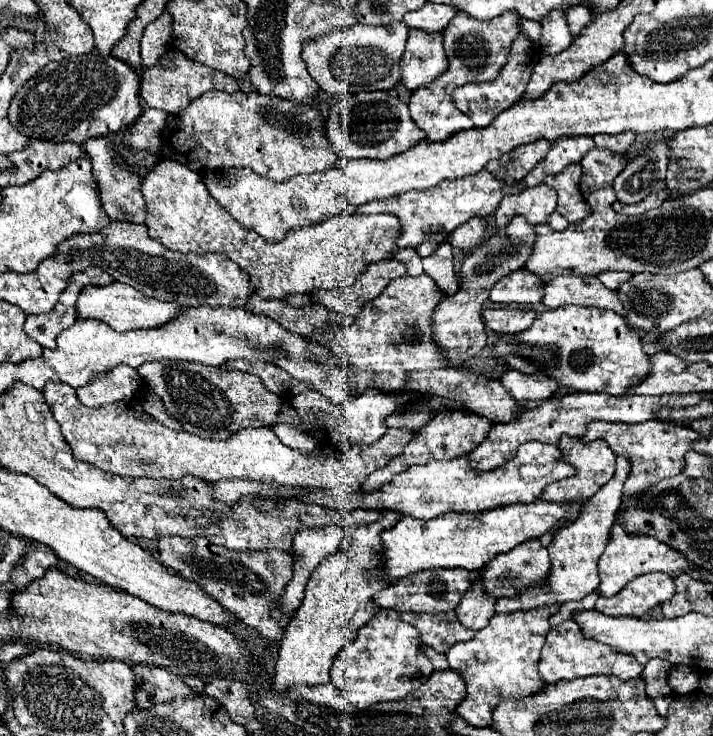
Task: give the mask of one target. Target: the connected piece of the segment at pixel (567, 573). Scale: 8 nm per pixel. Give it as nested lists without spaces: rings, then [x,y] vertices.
[[[617,456],[617,468],[615,468],[613,478],[585,502],[583,512],[575,522],[567,524],[553,536],[553,542],[547,548],[549,560],[551,560],[549,576],[543,582],[533,584],[531,588],[527,588],[525,592],[519,592],[513,598],[517,602],[517,610],[531,610],[531,608],[545,606],[545,604],[581,600],[599,588],[597,560],[599,560],[601,552],[605,550],[605,544],[609,542],[609,532],[611,532],[611,526],[615,524],[615,514],[617,514],[617,510],[621,506],[621,498],[623,498],[623,484],[625,484],[629,472],[631,472],[629,458]]]

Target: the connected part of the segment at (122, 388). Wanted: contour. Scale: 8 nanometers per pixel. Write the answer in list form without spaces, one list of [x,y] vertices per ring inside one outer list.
[[[119,364],[113,370],[101,376],[95,376],[87,386],[81,386],[77,390],[77,396],[85,406],[97,408],[103,404],[111,404],[113,400],[123,400],[125,396],[135,398],[143,390],[145,390],[145,384],[141,376],[137,376],[135,368]]]

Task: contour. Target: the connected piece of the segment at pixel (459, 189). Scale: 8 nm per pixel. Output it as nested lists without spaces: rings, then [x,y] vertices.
[[[483,168],[481,172],[477,172],[473,176],[465,176],[465,178],[451,180],[451,182],[447,180],[447,182],[441,182],[441,184],[427,188],[427,190],[409,190],[405,194],[391,196],[385,200],[373,200],[373,202],[361,206],[357,212],[359,214],[387,212],[387,214],[399,216],[401,236],[397,238],[397,244],[401,248],[415,248],[431,232],[453,232],[457,226],[465,224],[467,220],[471,220],[475,216],[483,216],[483,218],[493,216],[497,206],[499,206],[499,200],[505,194],[517,194],[525,188],[527,186],[523,182],[511,186],[511,184],[505,184],[501,180],[495,180],[495,176]]]

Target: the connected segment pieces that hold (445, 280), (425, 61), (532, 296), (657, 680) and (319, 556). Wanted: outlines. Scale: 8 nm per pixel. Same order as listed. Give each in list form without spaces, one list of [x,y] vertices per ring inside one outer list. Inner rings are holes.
[[[441,244],[431,256],[423,258],[423,270],[425,274],[433,276],[437,286],[443,292],[452,296],[459,289],[459,283],[455,272],[453,272],[453,254],[451,254],[451,244]]]
[[[411,30],[405,54],[401,58],[403,84],[407,90],[421,88],[441,76],[447,68],[447,56],[443,52],[441,32]]]
[[[517,270],[491,288],[491,302],[499,304],[539,304],[543,298],[543,282],[529,270]]]
[[[649,660],[649,664],[645,664],[645,670],[641,674],[641,678],[647,680],[647,694],[655,702],[659,716],[667,716],[667,708],[673,700],[673,690],[667,684],[669,668],[671,664],[665,664],[663,660]]]
[[[323,526],[323,528],[301,528],[293,539],[293,578],[287,584],[285,596],[281,600],[281,606],[275,610],[277,616],[281,614],[293,614],[301,600],[307,586],[307,580],[311,572],[317,568],[317,564],[337,552],[341,548],[341,540],[345,540],[345,530],[339,526]]]

